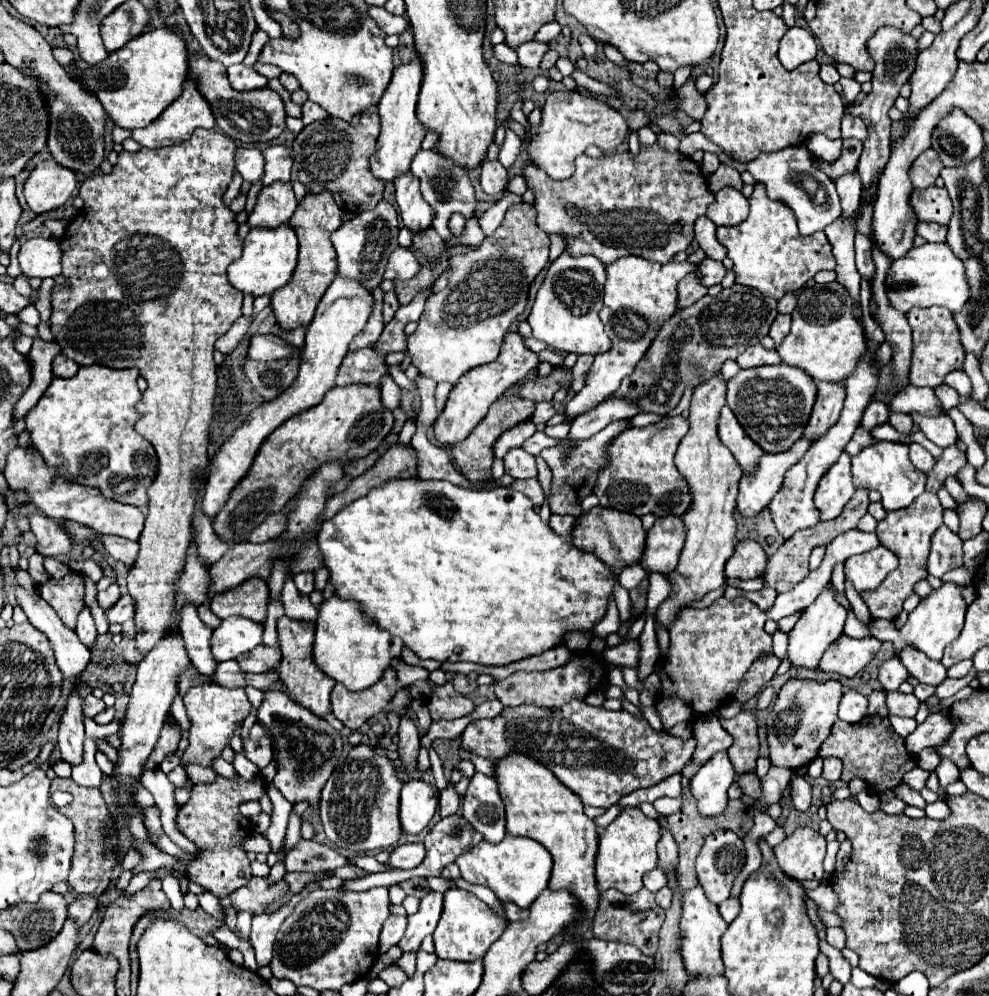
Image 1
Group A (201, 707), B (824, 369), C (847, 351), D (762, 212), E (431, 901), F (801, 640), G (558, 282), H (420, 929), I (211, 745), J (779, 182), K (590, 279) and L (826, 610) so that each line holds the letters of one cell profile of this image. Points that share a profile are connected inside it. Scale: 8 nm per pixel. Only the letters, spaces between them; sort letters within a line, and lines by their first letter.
A I
B C
D
E H
F L
G K
J

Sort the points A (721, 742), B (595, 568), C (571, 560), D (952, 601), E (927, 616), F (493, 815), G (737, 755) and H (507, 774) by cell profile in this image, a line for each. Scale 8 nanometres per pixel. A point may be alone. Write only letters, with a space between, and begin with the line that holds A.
A
B C
D E
F
G
H

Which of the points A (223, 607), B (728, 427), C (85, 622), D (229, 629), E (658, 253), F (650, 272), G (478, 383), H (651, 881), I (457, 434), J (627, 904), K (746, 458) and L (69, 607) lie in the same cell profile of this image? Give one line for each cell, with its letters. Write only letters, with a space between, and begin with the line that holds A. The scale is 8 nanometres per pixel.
A
B K
C
D
E
F
G I
H
J
L

